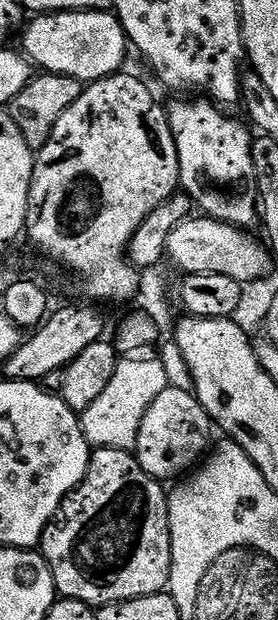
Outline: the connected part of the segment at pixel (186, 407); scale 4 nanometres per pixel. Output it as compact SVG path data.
M164 388L162 394L146 406L146 414L142 414L136 435L135 458L146 474L161 482L168 482L171 476L183 477L205 455L209 447L208 428L210 421L206 410L189 389Z

